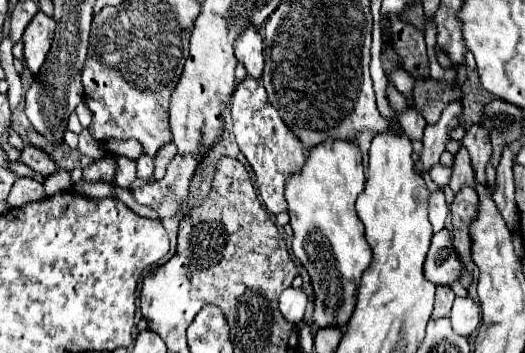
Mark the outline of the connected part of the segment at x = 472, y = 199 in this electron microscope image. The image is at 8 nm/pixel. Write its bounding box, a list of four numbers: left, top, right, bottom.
[453,187,479,279]

